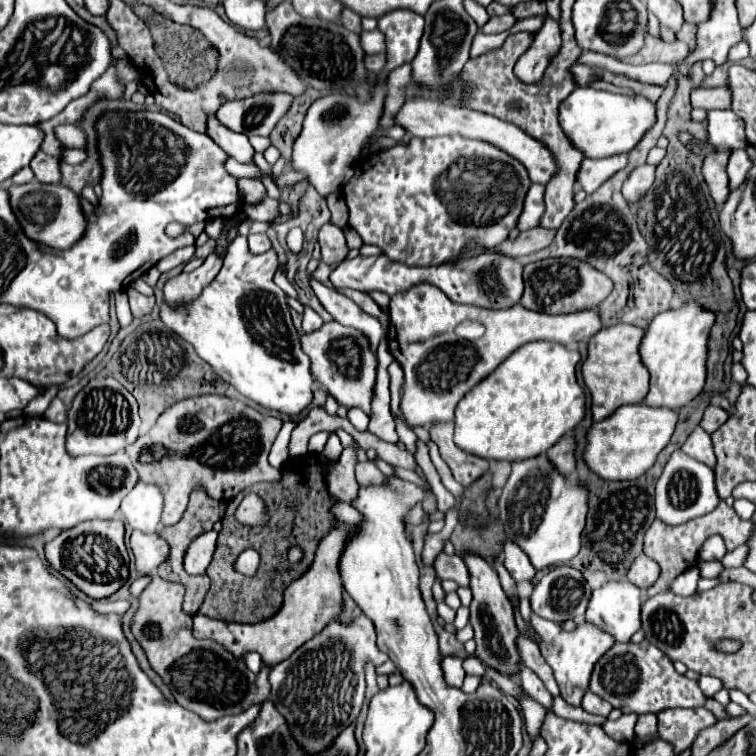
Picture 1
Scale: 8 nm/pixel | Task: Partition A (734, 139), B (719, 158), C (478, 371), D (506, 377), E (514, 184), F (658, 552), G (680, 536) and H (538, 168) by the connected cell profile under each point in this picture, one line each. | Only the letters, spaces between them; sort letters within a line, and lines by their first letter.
A
B
C
D
E
F G
H

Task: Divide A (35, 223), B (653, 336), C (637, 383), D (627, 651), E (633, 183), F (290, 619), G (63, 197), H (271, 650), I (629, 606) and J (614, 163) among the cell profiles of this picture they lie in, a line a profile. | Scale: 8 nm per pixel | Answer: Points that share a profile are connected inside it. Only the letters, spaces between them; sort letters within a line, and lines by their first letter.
A G
B
C
D
E
F H
I
J

